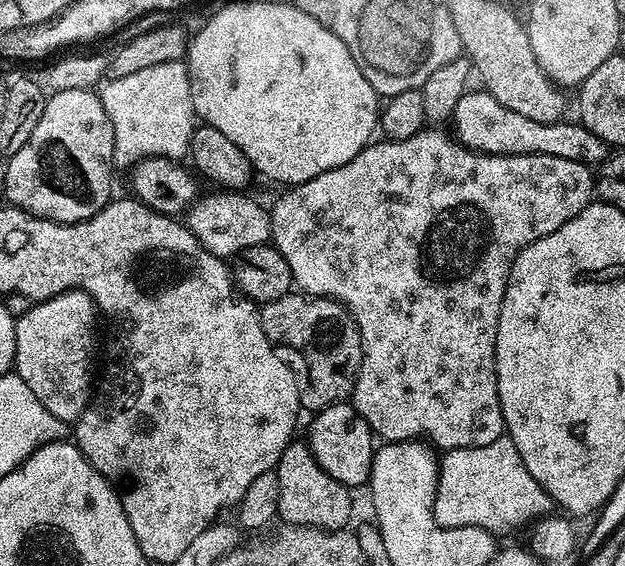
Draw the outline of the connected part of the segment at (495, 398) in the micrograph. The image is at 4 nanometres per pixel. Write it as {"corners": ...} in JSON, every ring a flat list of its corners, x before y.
{"corners":[[427,127,420,130,416,135,412,135,412,139,400,139,399,141,387,141,385,139,375,140,373,143,365,145,352,159,348,159,348,163,344,163,340,167,332,167,332,171,324,171,324,175,316,175,316,179,308,179,299,185,289,186,289,188,283,192,286,194,284,194,274,206,271,204,268,209,270,214,270,241,274,248,280,251,280,255,284,255,284,263,288,263,288,271,292,271,294,285,297,286,301,292,310,293,313,297,330,297,333,301,339,301,352,315,352,319,360,331,360,339,362,340,362,362,360,363,360,371,358,372,358,378,354,384,354,392,352,394,354,410,370,424,371,431,381,438,383,442,389,443,391,441,416,441,425,439,438,451,484,447,488,443,495,441,498,437,503,436,504,426,502,423,502,408,500,407,498,376,496,375,494,344,496,343,496,327,500,323,500,307,504,303,504,291,508,287,508,279,510,278,510,268,516,259,516,255,520,251,524,251,524,247,536,243,536,239,544,239,544,235,552,235,552,231,560,231,560,227,564,227,564,223,568,223,568,219,576,219,576,215,580,215,580,211,584,211,584,207,591,204,592,198,596,193,595,174,592,172,591,166,585,165,584,163,572,163,572,159,560,159,556,155,544,155,543,153,533,153,532,155,492,155,491,153,477,153,460,144,447,130,446,134,442,129,445,128]]}

